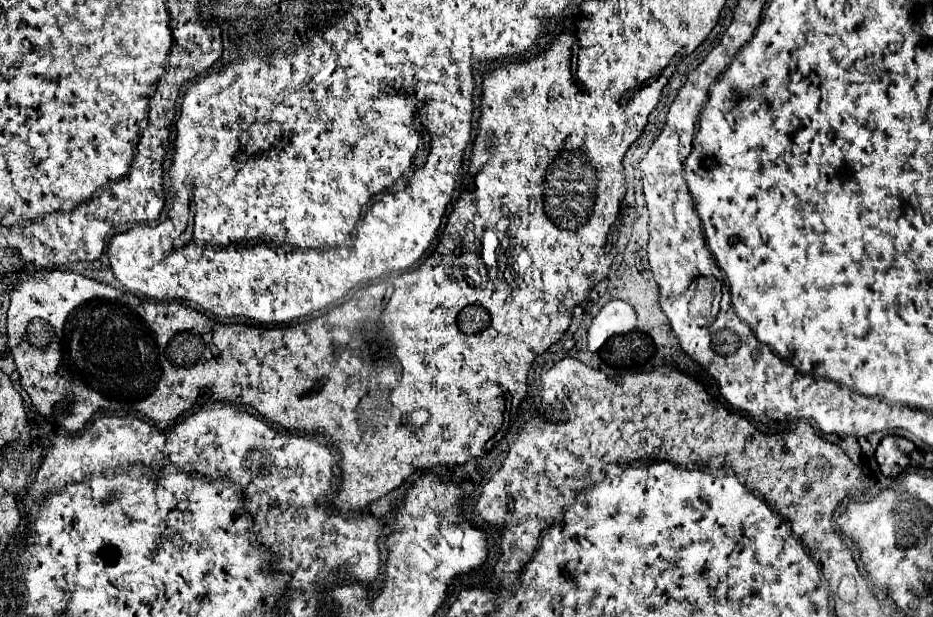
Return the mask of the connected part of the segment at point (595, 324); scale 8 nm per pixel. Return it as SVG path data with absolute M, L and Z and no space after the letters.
M624 300L608 302L588 328L588 350L598 352L602 344L616 334L628 334L636 328L636 312Z

